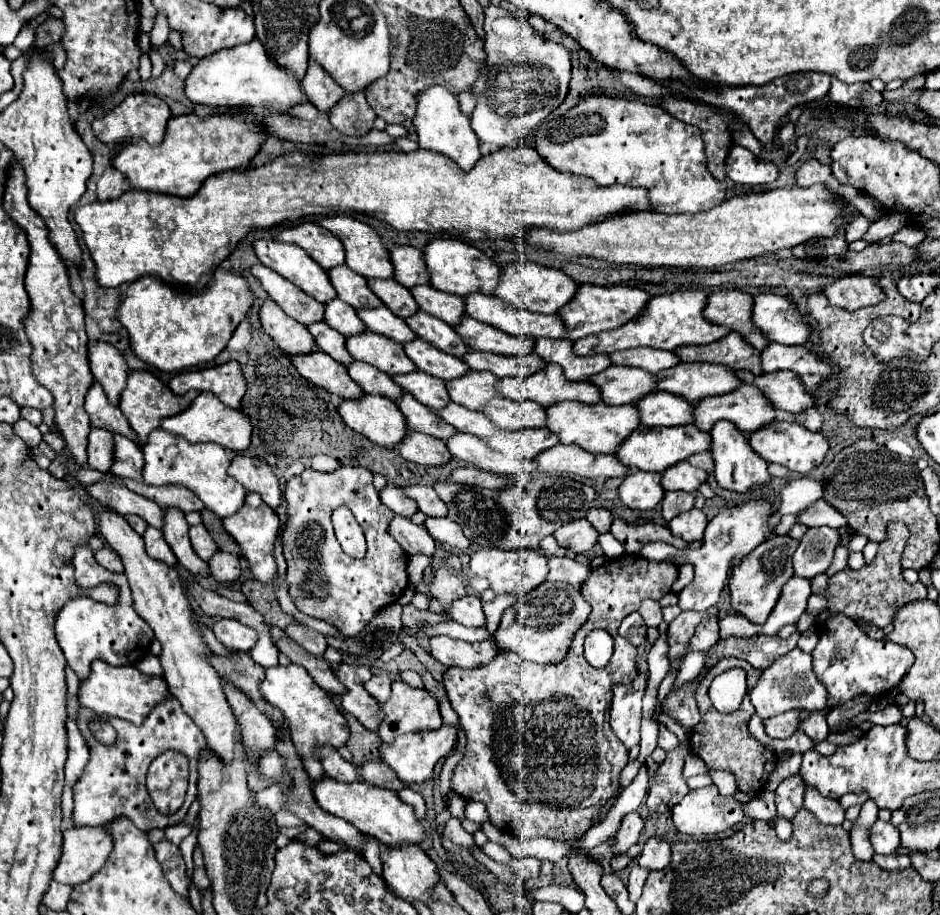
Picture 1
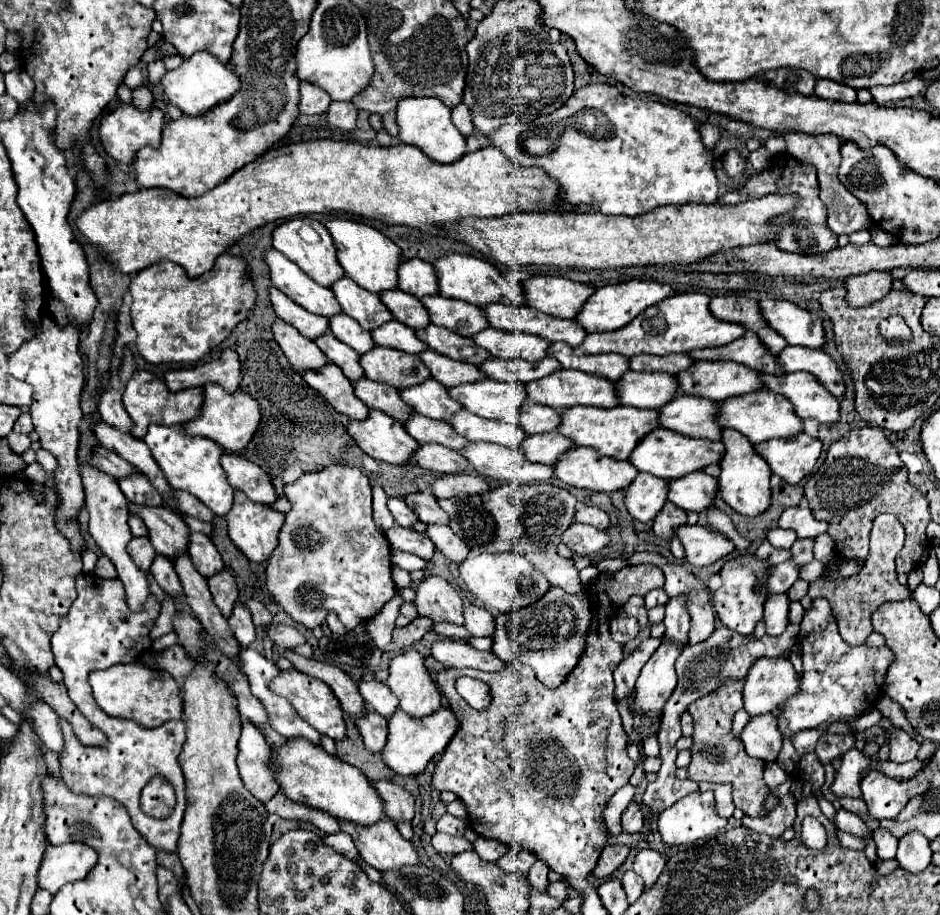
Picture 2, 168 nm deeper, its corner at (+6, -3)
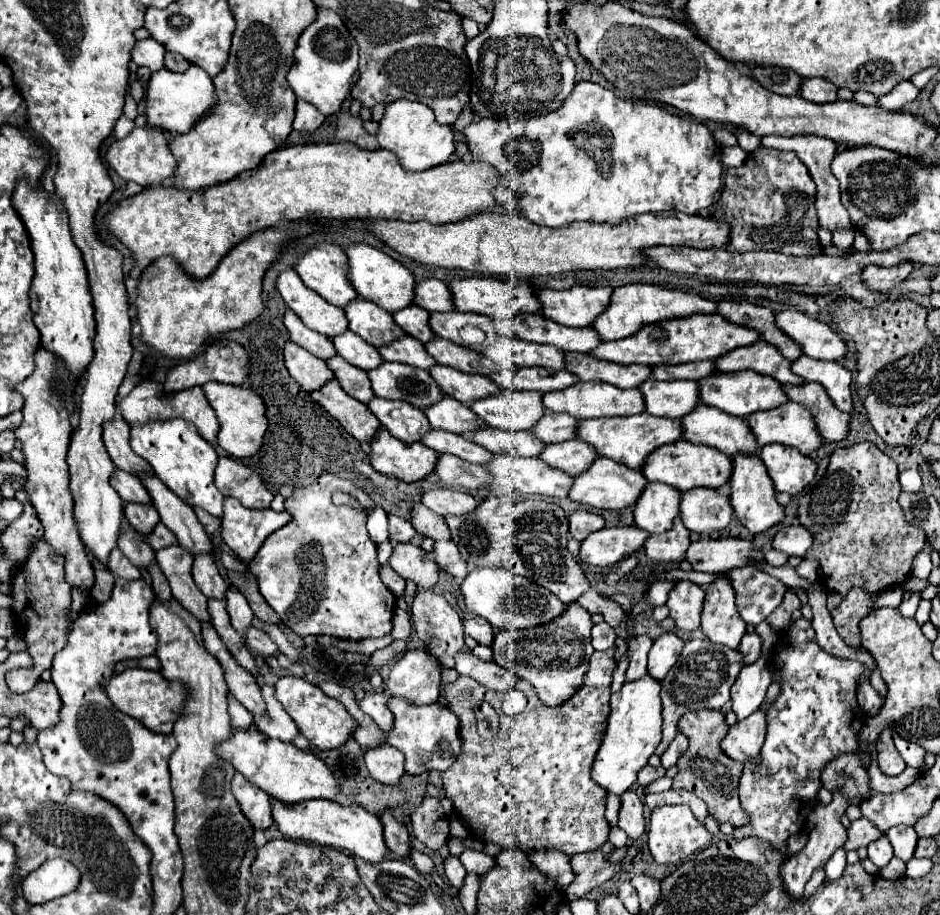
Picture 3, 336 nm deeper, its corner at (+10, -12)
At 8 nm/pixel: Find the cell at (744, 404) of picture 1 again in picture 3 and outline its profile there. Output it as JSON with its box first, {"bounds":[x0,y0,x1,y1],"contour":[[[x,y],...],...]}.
{"bounds":[746,401,824,455],"contour":[[[786,401],[770,411],[756,411],[746,417],[746,423],[750,425],[760,447],[780,443],[808,455],[824,443],[814,427],[812,415],[802,405],[792,401]]]}

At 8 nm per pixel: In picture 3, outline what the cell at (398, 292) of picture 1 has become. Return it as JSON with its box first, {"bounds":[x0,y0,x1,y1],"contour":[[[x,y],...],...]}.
{"bounds":[394,305,434,343],"contour":[[[410,305],[394,313],[394,321],[402,327],[402,331],[422,343],[428,343],[434,337],[434,333],[428,327],[428,317],[430,313],[418,305]]]}

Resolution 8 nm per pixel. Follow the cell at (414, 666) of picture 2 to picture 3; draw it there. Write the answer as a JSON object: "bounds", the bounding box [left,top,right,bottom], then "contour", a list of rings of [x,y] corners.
{"bounds":[386,651,440,705],"contour":[[[406,651],[406,655],[392,665],[386,689],[392,697],[404,697],[412,705],[432,705],[440,695],[440,663],[426,651]]]}

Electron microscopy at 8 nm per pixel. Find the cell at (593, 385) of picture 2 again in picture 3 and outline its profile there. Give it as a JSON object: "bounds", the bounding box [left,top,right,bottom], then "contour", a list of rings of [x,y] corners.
{"bounds":[542,381,644,419],"contour":[[[578,381],[572,387],[544,393],[542,399],[544,407],[554,413],[566,413],[570,417],[586,419],[586,417],[624,417],[624,415],[636,415],[644,411],[644,399],[640,397],[640,391],[636,389],[616,389],[614,385],[602,383],[602,381]]]}

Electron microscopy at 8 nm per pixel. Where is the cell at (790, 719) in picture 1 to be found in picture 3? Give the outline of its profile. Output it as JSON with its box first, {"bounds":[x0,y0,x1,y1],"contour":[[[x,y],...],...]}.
{"bounds":[722,711,766,763],"contour":[[[756,711],[752,717],[738,721],[730,727],[728,735],[722,741],[722,749],[734,761],[746,763],[760,757],[760,749],[766,739],[766,715]]]}

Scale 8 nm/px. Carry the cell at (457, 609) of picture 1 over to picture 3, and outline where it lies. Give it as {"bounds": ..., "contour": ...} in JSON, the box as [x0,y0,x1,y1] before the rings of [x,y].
{"bounds":[464,617,494,645],"contour":[[[482,617],[464,619],[464,631],[466,631],[466,635],[474,637],[480,645],[492,645],[492,641],[494,641],[492,625],[488,621],[484,621]]]}

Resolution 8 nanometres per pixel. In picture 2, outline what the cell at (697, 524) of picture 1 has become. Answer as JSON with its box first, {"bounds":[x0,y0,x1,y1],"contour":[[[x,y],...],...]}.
{"bounds":[676,526,734,566],"contour":[[[680,526],[676,528],[676,536],[686,548],[686,562],[692,566],[710,566],[720,558],[734,552],[734,544],[718,532],[712,532],[704,526]]]}

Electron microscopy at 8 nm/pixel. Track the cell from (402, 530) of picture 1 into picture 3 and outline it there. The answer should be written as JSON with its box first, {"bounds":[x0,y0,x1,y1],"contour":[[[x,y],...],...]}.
{"bounds":[390,543,438,589],"contour":[[[396,543],[390,567],[404,579],[412,579],[418,589],[432,589],[438,581],[438,565],[432,561],[432,557],[412,545],[412,543]]]}

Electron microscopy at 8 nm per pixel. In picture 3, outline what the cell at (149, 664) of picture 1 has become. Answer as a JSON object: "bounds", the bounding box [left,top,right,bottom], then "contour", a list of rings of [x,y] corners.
{"bounds":[226,591,254,635],"contour":[[[226,591],[226,601],[228,601],[228,615],[232,619],[232,627],[244,635],[248,631],[248,627],[252,625],[252,619],[254,619],[254,613],[246,601],[246,597],[240,593],[240,591]]]}

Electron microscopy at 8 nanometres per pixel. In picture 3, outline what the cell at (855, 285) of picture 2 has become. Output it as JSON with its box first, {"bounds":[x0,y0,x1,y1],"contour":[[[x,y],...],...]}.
{"bounds":[860,265,914,291],"contour":[[[868,265],[860,273],[860,279],[862,279],[862,285],[872,291],[888,291],[888,289],[896,287],[898,283],[902,283],[910,275],[912,269],[914,269],[912,265],[898,265],[898,267],[890,267],[890,269]]]}

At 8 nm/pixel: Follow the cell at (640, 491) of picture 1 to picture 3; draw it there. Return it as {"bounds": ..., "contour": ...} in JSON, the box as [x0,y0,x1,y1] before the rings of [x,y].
{"bounds":[634,483,678,535],"contour":[[[648,483],[634,505],[634,525],[650,535],[668,531],[678,515],[678,493],[670,485]]]}

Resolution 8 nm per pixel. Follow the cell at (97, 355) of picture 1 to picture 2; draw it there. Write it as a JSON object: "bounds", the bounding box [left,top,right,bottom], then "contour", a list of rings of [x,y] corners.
{"bounds":[98,388,132,432],"contour":[[[106,388],[104,394],[100,396],[98,402],[98,412],[102,416],[102,420],[122,432],[130,432],[132,428],[132,420],[122,404],[122,394],[114,388]]]}

